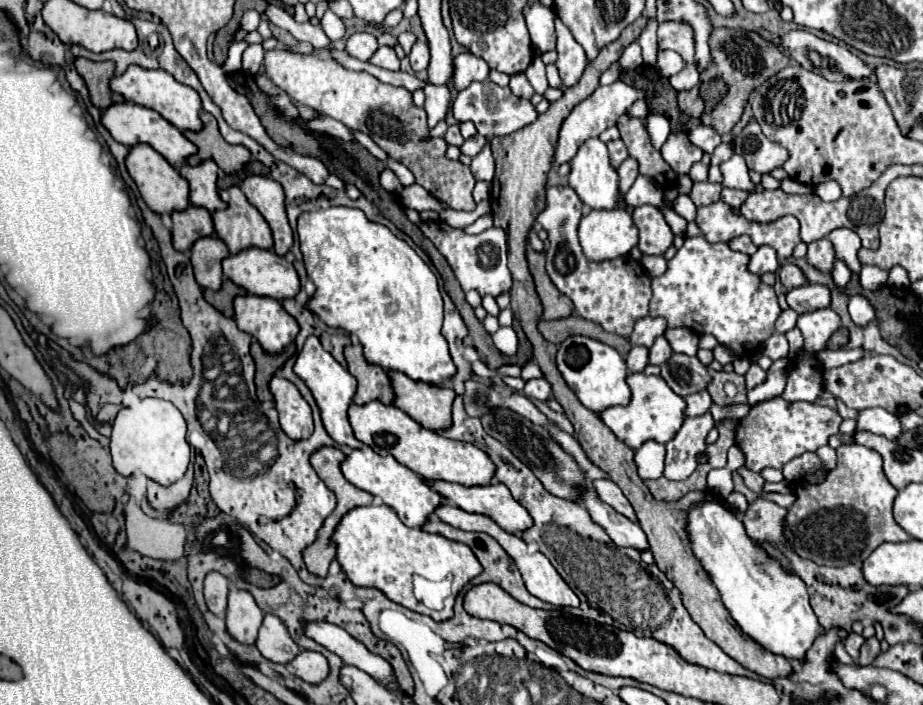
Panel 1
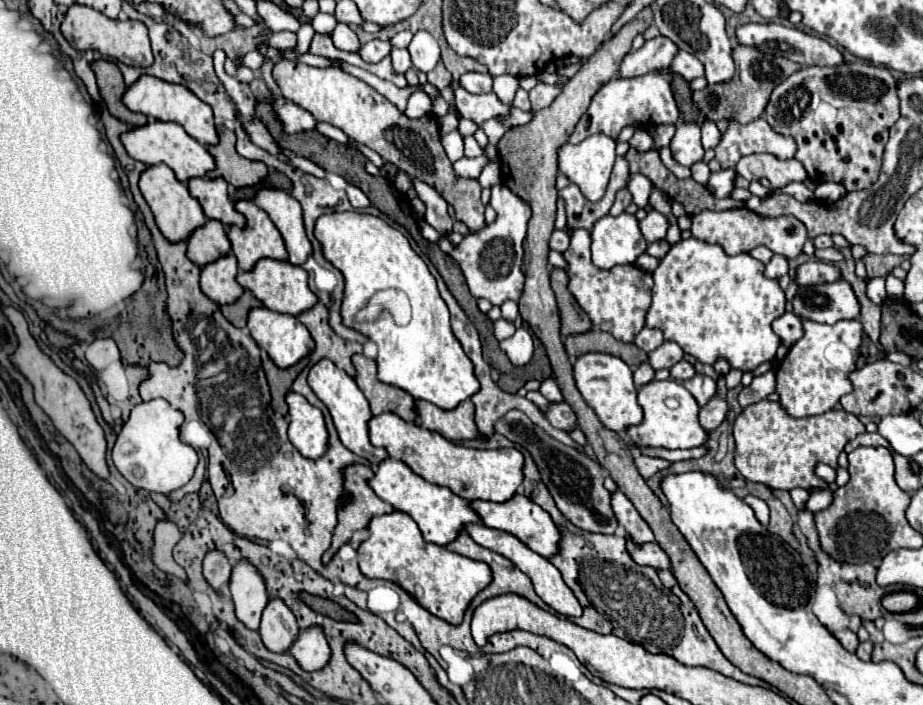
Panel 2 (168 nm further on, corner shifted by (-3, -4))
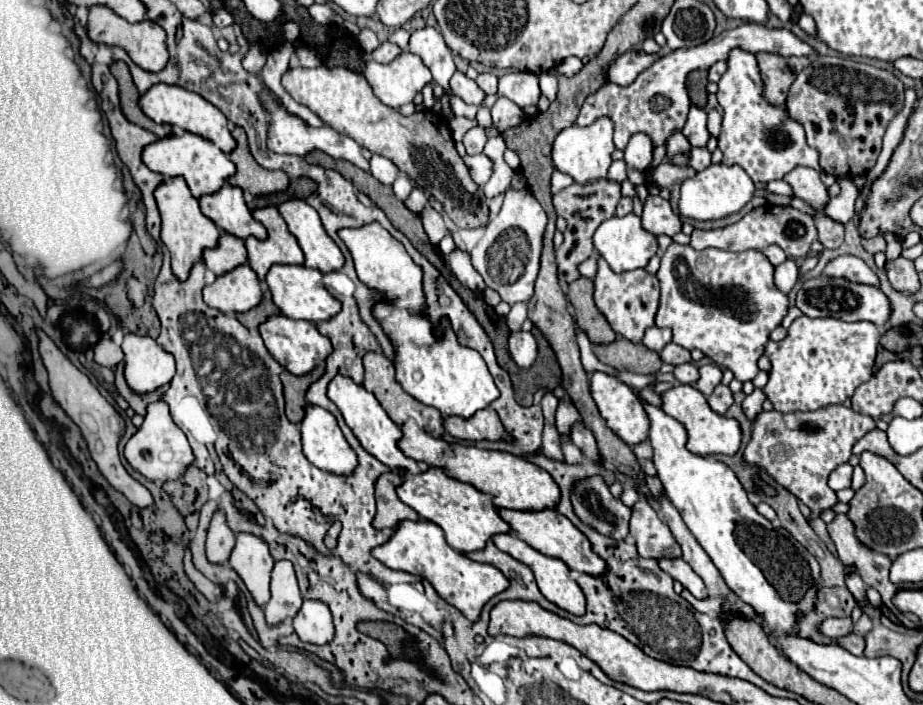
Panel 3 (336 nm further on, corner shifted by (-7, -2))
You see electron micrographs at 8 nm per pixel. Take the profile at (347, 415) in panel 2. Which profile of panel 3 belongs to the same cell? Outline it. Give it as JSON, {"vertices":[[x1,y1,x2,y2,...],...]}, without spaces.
{"vertices":[[335,375,335,379,331,379,329,385,327,385,327,397,339,407,345,423,349,425,349,429,353,431,353,435,359,439,361,447,367,453,377,457,389,469,403,469,403,471,409,471,409,473,419,473,421,471,419,465,411,457,407,457,399,451,397,439,401,437,401,431,389,419,389,415,383,411,383,407,379,405,379,401,375,399,373,393,369,393,367,389,357,385,353,379,347,379,345,375]]}

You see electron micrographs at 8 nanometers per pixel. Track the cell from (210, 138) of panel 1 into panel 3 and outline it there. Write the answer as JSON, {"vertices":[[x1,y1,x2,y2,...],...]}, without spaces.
{"vertices":[[233,127,231,135,237,141,237,147,229,153,229,159,235,163,237,171,231,179,227,179,227,183,237,185,243,191,249,191,253,195,285,191,289,185,289,177,283,171,269,171,255,163,255,159,249,153,249,147,247,147,245,131,241,127]]}

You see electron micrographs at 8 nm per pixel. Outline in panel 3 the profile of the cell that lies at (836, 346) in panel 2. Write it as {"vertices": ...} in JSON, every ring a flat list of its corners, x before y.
{"vertices":[[797,317,789,327,789,335,779,341,777,353,771,355,773,369,763,387,767,399,781,413,817,411,843,403,861,383,871,379,879,337,879,327,873,323,847,323,831,317]]}

